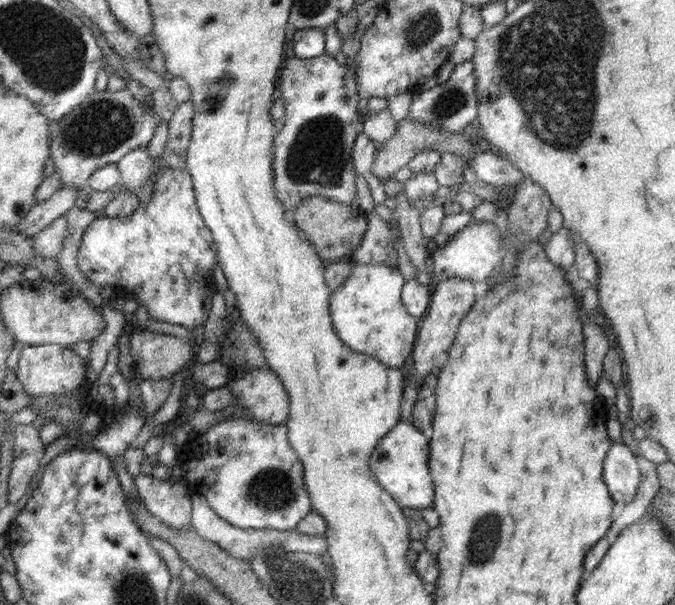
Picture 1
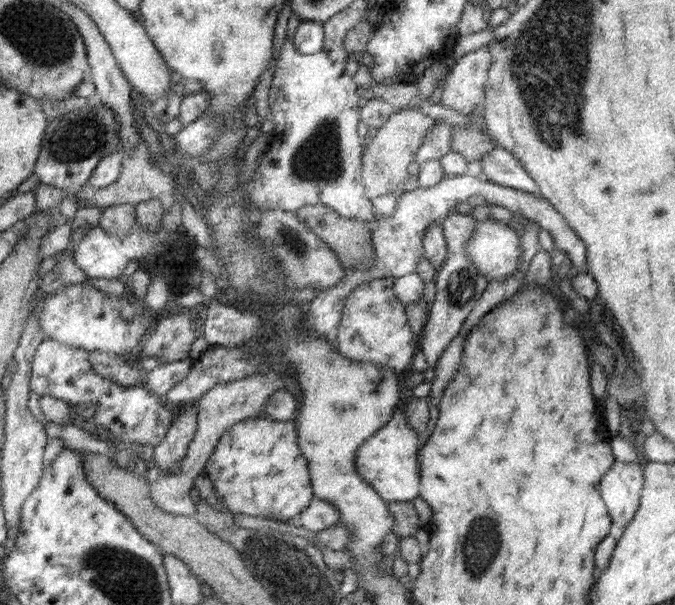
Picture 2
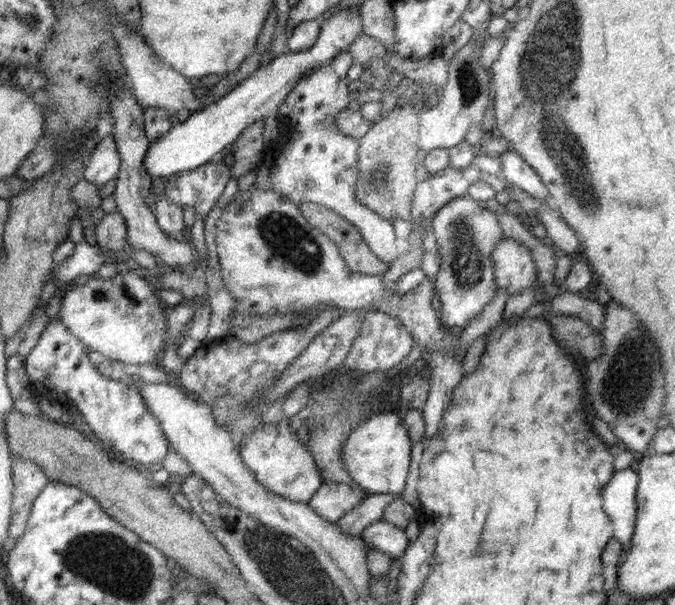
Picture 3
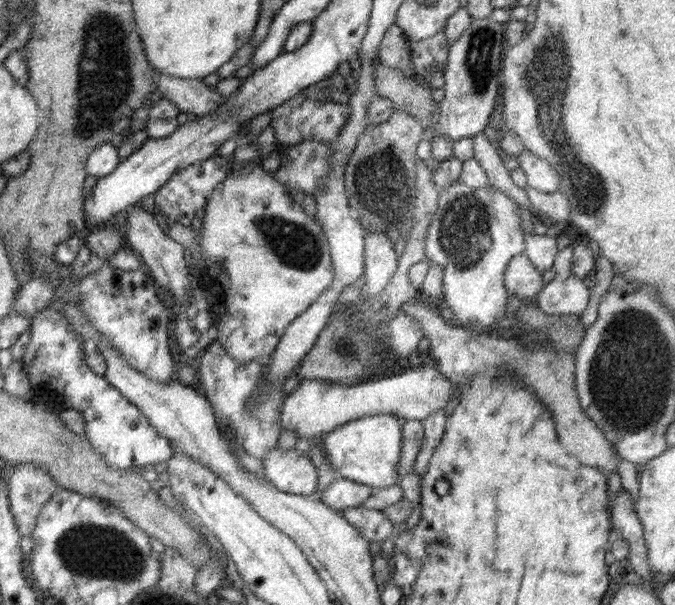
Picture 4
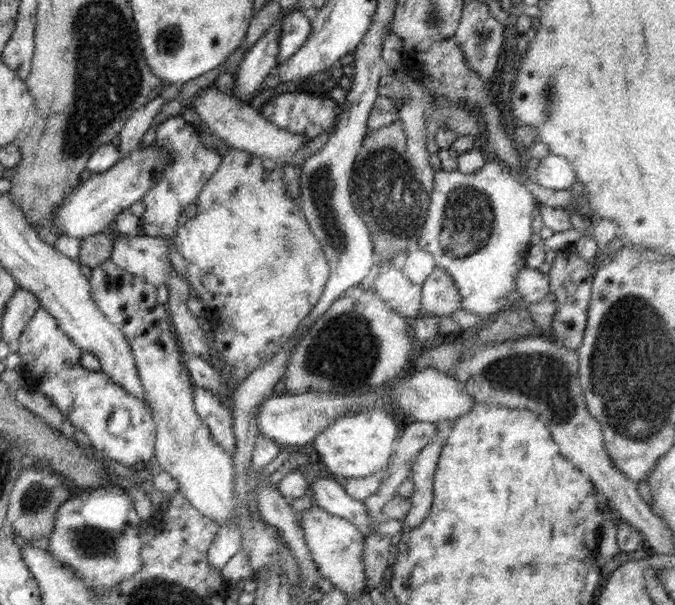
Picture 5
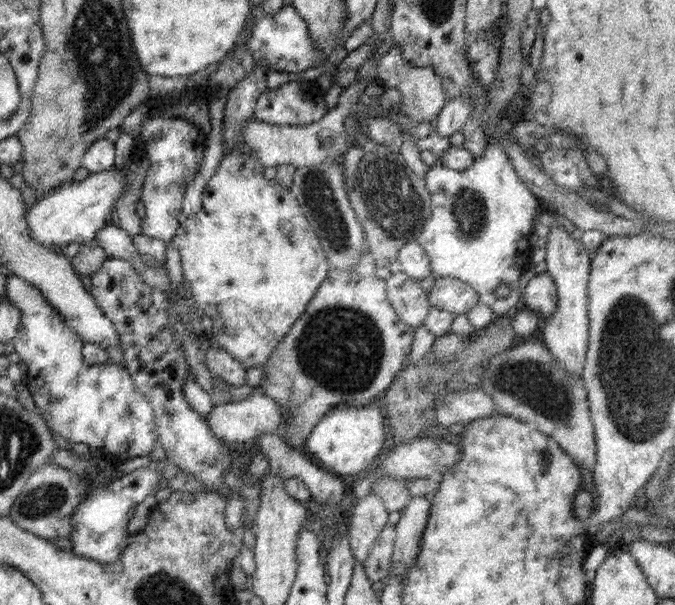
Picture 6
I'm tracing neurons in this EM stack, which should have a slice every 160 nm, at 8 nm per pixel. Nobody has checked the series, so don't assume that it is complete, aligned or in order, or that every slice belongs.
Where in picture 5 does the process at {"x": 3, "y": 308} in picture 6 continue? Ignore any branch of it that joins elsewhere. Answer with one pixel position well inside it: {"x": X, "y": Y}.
{"x": 18, "y": 311}

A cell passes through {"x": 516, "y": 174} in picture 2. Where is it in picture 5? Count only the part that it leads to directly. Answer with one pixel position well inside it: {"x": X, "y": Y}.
{"x": 555, "y": 172}

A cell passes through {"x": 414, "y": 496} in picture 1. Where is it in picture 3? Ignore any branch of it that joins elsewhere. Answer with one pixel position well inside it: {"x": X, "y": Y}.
{"x": 377, "y": 454}

